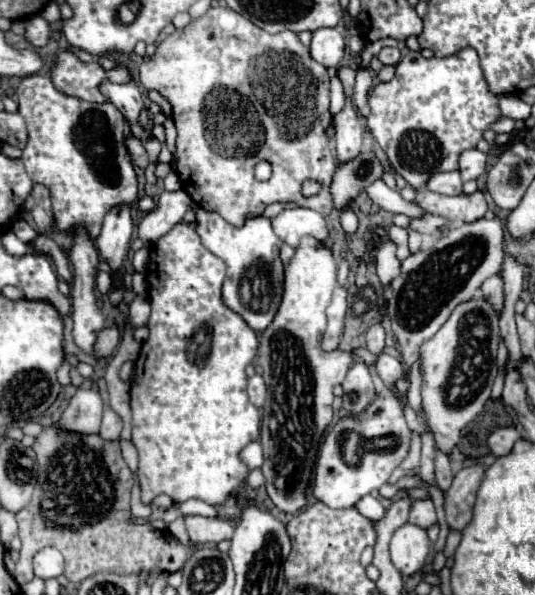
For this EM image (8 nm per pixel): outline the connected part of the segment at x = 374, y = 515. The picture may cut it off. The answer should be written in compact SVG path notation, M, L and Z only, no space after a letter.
M365 495L363 499L359 499L359 501L355 503L355 507L357 507L357 511L361 511L361 515L365 515L365 517L371 519L371 521L381 519L383 513L385 513L385 507L379 503L379 499L375 499L375 497L371 497L371 495Z

